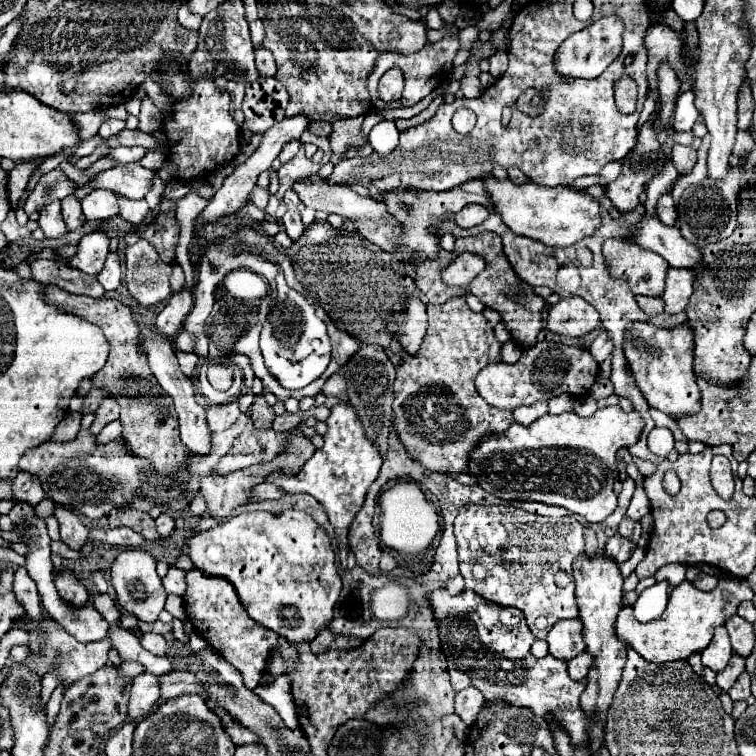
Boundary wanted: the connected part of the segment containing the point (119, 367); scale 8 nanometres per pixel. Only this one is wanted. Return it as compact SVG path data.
M47 285L47 299L53 305L59 305L61 311L75 313L85 321L95 323L97 327L103 329L105 337L109 339L111 343L109 359L103 371L99 371L99 375L93 377L91 381L97 387L109 387L109 393L119 401L123 439L131 447L131 451L147 459L161 473L171 473L175 469L181 469L191 459L191 455L187 455L187 449L179 439L179 425L175 421L175 407L171 403L171 397L161 393L161 387L149 369L147 355L139 345L139 323L135 321L131 309L115 299L105 299L105 297L93 299L83 295L79 297L55 285Z

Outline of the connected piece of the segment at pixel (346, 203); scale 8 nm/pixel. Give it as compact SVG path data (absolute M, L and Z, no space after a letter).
M311 175L299 179L291 185L291 189L299 195L299 199L315 209L325 213L337 213L345 219L351 217L369 217L369 219L383 219L387 217L387 207L383 201L375 201L371 197L361 197L351 191L347 185L329 185L319 175Z

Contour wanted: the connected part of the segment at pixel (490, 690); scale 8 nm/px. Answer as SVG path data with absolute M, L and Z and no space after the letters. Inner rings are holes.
M439 589L429 599L439 623L439 637L455 691L477 687L487 701L501 699L513 707L529 707L541 717L551 715L569 731L573 743L585 743L585 747L589 747L589 717L579 707L579 695L585 683L569 679L567 661L553 659L551 655L543 659L531 655L533 633L519 609L501 607L473 591L449 595L447 589Z

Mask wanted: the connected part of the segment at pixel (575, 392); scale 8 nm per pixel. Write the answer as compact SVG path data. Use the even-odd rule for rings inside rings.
M541 341L525 349L521 353L521 359L513 365L495 363L481 369L479 375L475 377L475 387L489 405L513 411L515 407L533 405L537 401L549 401L563 393L569 393L573 397L583 397L589 393L591 385L595 383L597 371L599 365L587 349L569 347L553 341Z

